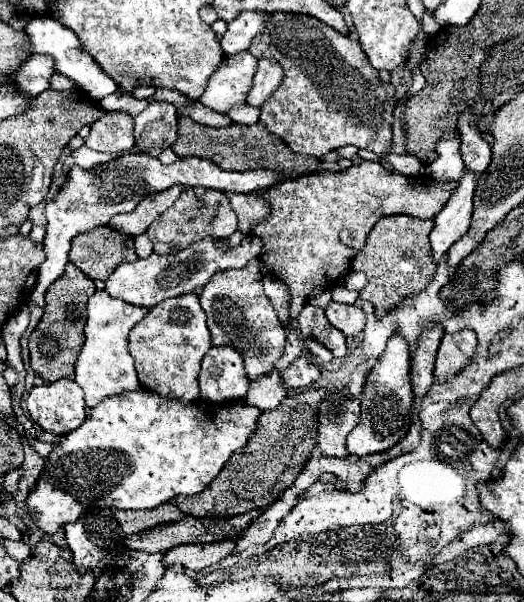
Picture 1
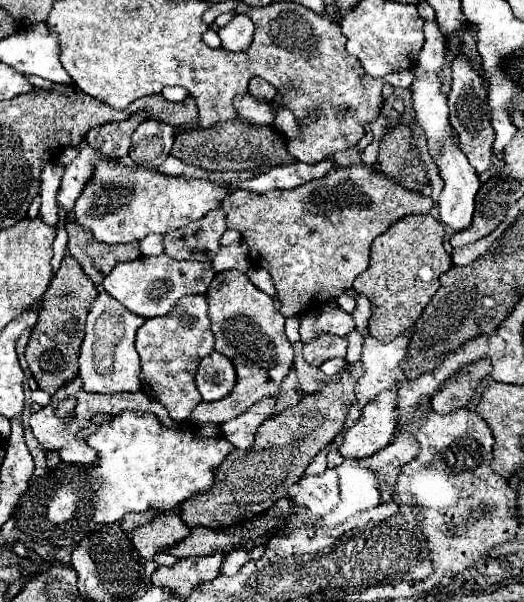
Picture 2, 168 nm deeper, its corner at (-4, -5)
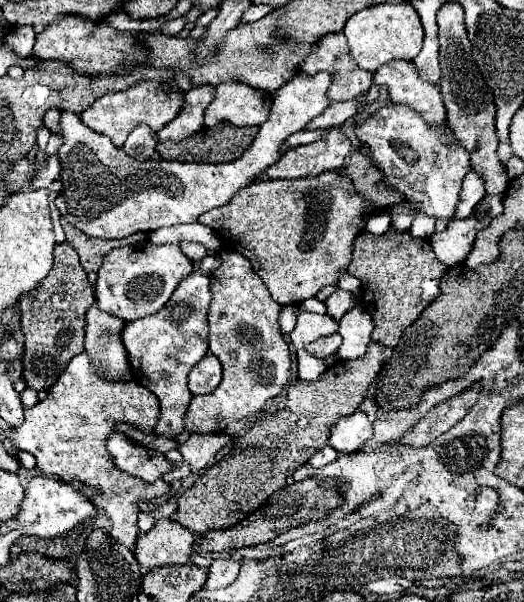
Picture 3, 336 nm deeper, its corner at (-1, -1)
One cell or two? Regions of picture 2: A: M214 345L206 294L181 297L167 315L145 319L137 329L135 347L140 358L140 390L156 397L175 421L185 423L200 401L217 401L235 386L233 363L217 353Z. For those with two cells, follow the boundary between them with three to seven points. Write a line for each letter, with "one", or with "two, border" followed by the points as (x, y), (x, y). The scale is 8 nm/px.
A: two, border (213, 349), (198, 364), (194, 375), (194, 385), (202, 399)

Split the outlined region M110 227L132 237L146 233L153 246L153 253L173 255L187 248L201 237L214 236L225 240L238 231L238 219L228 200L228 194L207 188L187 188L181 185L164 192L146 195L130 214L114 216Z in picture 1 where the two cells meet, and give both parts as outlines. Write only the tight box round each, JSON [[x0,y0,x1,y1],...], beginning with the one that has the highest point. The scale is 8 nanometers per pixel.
[[109,185,184,236],[146,187,238,255]]

